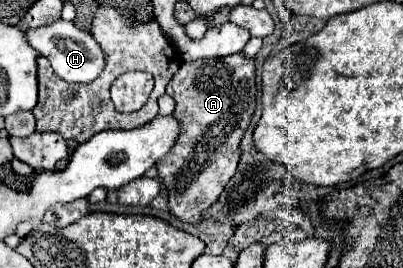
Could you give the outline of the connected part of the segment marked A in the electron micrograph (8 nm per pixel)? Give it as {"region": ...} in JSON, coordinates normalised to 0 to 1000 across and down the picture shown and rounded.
{"region":[[[588,198],[548,220],[489,220],[454,235],[419,302],[414,347],[439,377],[429,429],[449,451],[449,496],[424,571],[414,571],[404,593],[390,601],[390,638],[409,698],[419,705],[419,787],[464,832],[489,832],[504,787],[543,743],[543,728],[553,720],[558,690],[568,683],[568,668],[588,631],[598,586],[598,519],[623,459],[638,369],[633,220]]]}

